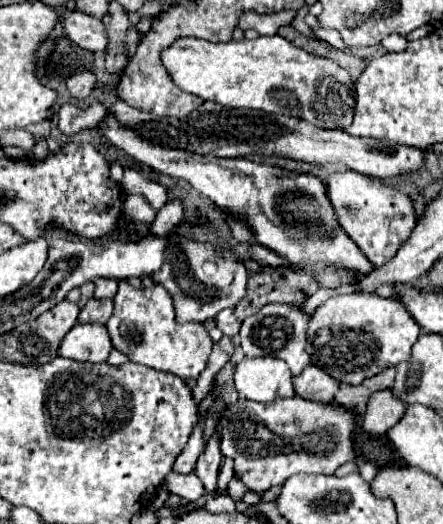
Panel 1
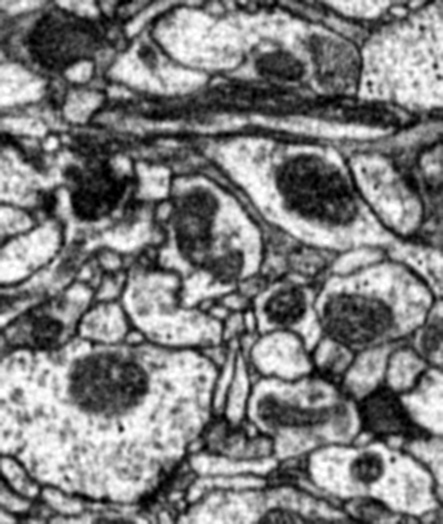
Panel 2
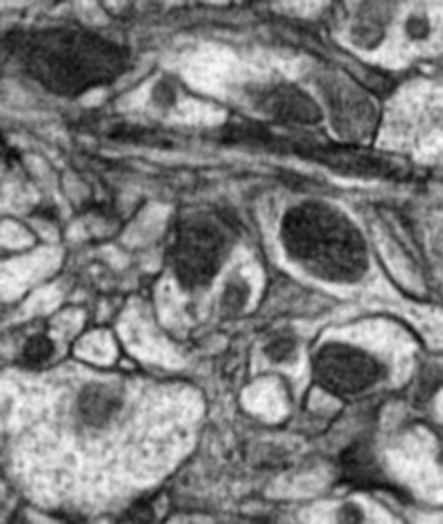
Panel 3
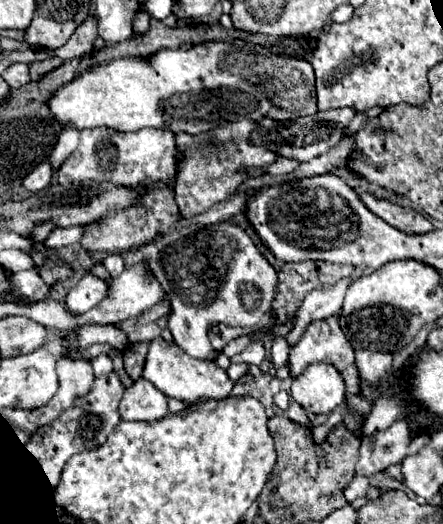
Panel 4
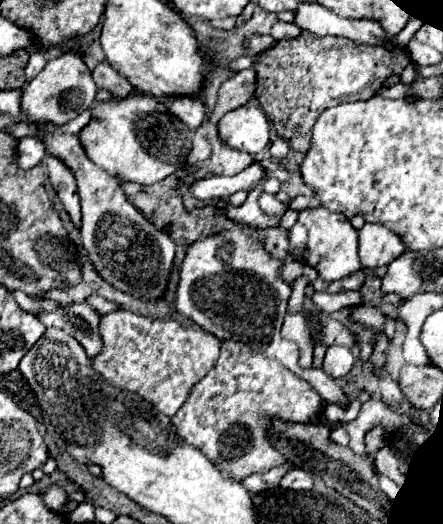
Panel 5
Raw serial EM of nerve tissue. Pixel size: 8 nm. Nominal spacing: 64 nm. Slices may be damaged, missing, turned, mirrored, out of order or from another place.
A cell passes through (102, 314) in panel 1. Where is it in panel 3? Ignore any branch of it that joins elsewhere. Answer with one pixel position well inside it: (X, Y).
(108, 304)

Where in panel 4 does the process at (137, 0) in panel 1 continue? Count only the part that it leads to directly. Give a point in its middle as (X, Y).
(82, 43)

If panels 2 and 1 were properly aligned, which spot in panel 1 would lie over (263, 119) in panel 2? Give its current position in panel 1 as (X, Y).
(257, 146)

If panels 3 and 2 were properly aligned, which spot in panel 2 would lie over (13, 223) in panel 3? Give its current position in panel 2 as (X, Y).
(7, 208)

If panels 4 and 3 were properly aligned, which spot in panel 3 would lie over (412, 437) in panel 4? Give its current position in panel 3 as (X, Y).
(330, 485)

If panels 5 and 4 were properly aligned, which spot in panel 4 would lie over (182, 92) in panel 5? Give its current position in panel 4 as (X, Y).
(390, 373)

